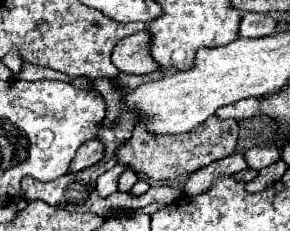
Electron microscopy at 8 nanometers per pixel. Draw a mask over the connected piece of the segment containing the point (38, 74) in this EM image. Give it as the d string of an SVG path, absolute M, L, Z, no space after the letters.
M23 63L20 75L18 75L16 78L30 82L48 79L64 81L66 83L70 83L71 79L73 79L64 73L50 68L40 67L31 63Z

